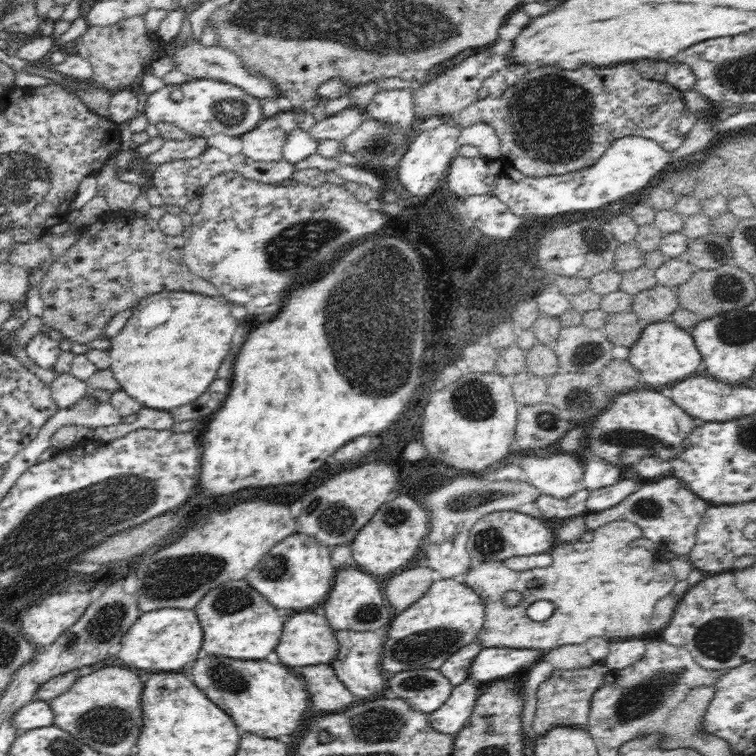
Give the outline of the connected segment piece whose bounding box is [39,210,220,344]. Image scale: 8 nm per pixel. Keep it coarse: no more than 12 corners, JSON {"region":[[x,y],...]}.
{"region":[[109,210],[40,283],[43,321],[98,339],[142,298],[218,288],[185,237]]}

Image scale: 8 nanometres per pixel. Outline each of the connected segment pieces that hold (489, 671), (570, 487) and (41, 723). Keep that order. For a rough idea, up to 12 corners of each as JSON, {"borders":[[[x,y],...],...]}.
{"borders":[[[483,648],[466,682],[483,688],[524,666],[544,650]],[[574,454],[524,456],[523,477],[544,495],[582,488],[584,464]],[[32,700],[10,716],[20,733],[53,725],[46,700]]]}

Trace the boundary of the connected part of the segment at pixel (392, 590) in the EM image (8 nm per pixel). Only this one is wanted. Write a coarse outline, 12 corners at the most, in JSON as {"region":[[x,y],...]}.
{"region":[[404,568],[383,593],[394,613],[425,596],[432,570]]}

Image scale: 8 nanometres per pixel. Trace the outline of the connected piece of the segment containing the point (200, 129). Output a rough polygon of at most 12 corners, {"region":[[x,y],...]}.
{"region":[[194,79],[146,99],[149,124],[239,137],[269,118],[233,84]]}

